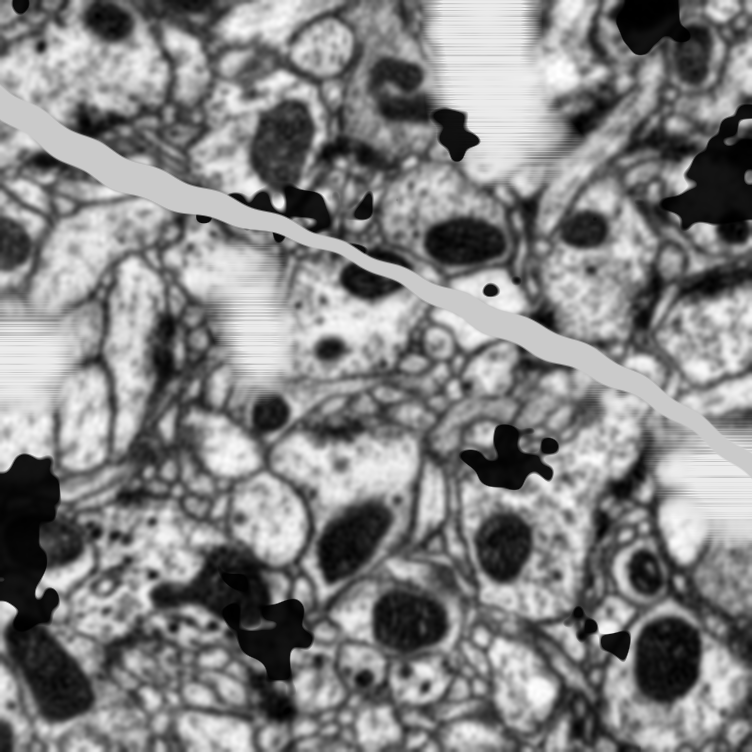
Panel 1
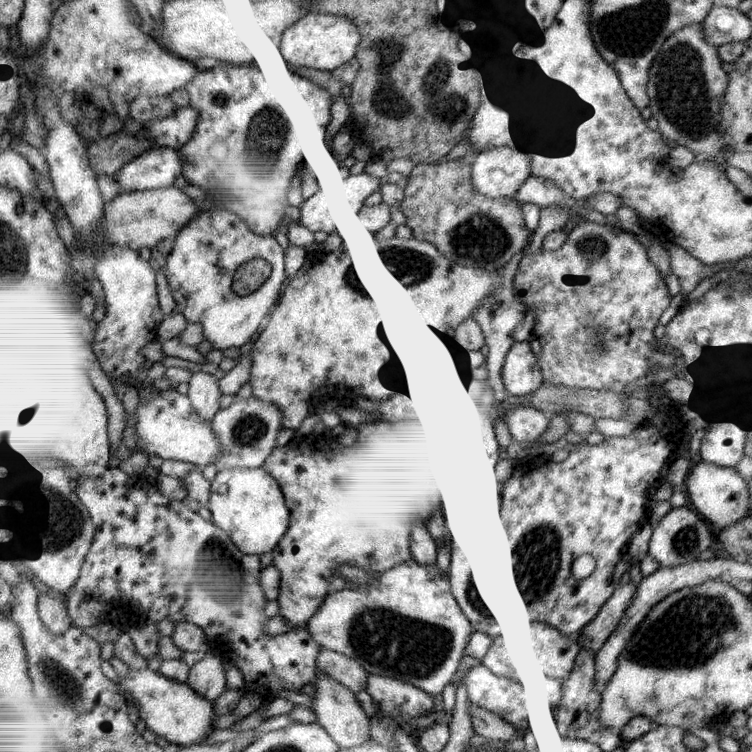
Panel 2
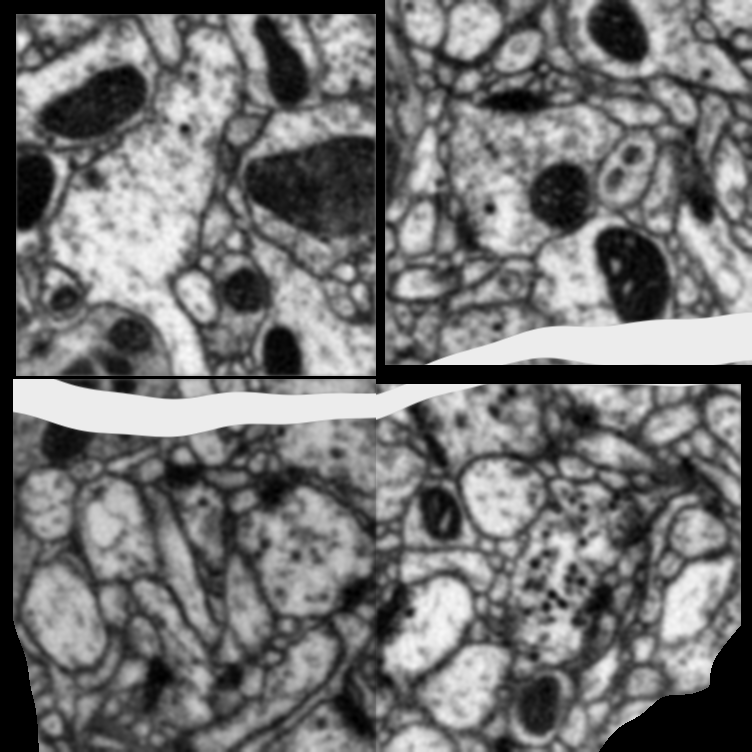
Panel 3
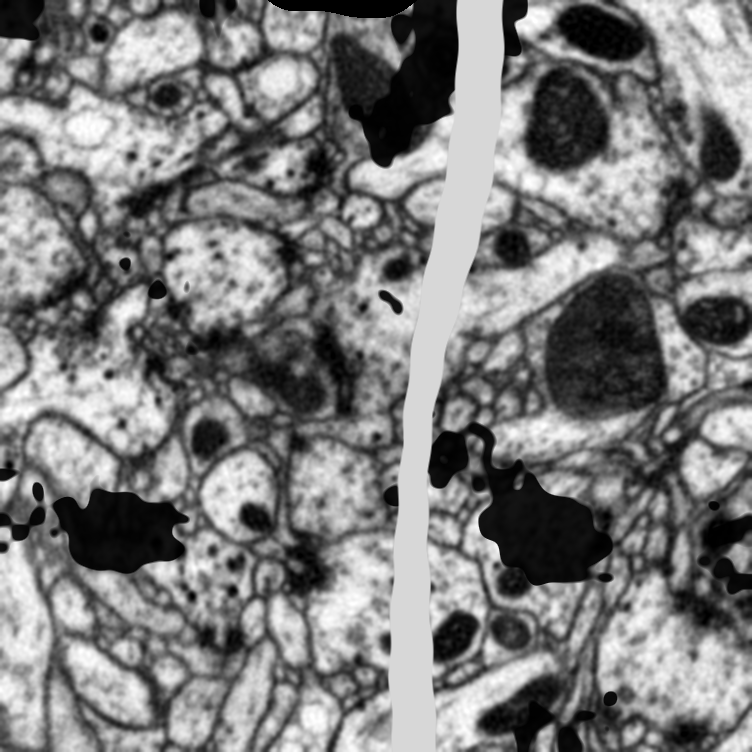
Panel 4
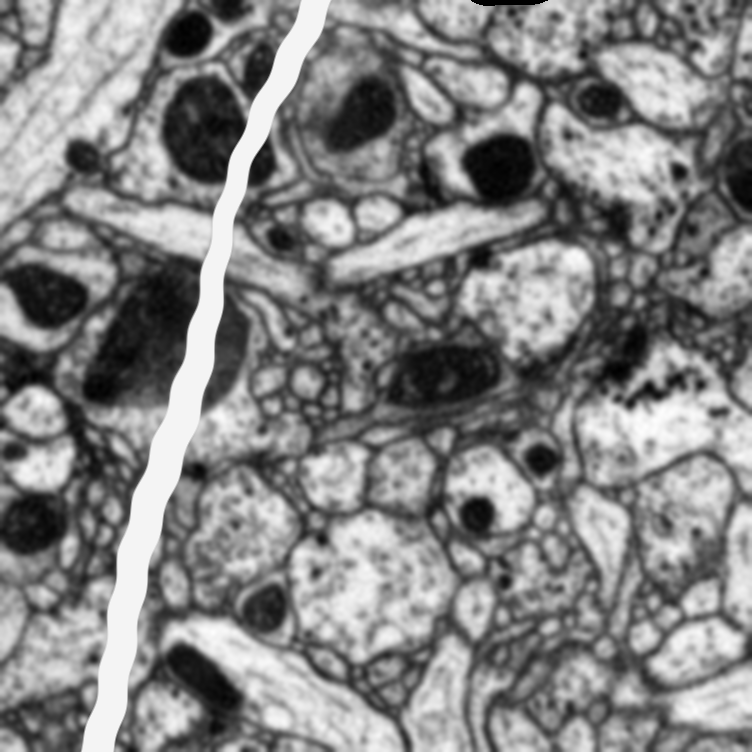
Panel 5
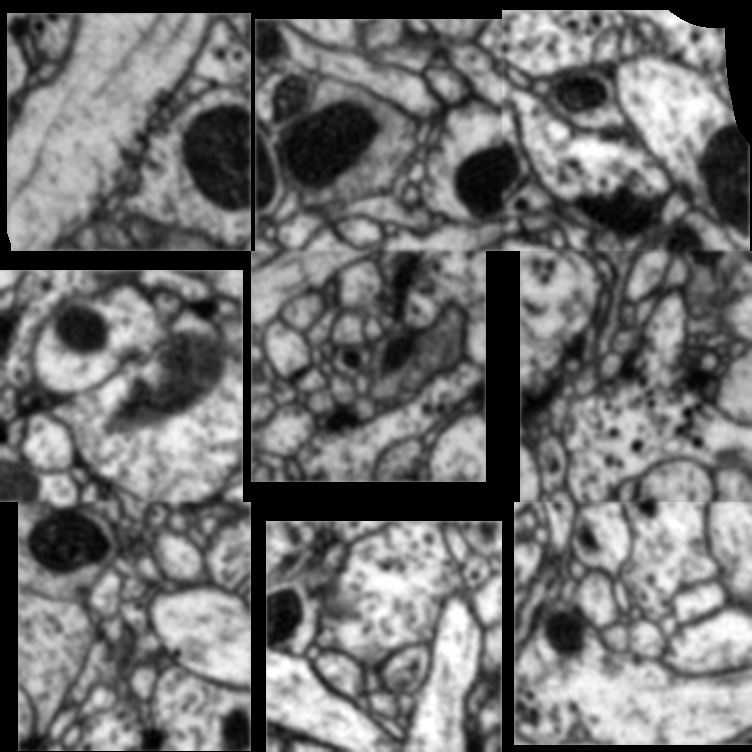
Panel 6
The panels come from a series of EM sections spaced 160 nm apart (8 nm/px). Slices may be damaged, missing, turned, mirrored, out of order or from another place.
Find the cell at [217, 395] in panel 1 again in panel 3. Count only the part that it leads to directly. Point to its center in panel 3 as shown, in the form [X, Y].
[471, 562]

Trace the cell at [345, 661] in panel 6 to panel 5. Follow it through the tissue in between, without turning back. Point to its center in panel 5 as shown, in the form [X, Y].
[330, 665]

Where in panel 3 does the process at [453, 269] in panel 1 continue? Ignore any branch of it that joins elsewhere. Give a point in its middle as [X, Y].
[242, 289]

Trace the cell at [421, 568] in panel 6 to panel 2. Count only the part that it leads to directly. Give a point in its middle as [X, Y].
[411, 630]

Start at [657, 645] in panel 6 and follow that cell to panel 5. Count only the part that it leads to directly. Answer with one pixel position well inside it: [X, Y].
[642, 636]

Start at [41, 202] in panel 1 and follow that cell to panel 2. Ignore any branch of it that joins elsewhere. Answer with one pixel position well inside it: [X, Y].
[11, 169]

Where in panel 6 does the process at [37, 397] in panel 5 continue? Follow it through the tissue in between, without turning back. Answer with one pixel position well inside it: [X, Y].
[45, 445]

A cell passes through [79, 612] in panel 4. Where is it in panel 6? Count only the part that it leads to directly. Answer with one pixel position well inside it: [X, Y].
[694, 603]

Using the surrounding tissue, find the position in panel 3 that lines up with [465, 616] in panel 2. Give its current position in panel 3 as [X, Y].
[592, 221]

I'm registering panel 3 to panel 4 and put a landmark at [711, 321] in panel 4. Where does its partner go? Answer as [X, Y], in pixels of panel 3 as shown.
[293, 88]

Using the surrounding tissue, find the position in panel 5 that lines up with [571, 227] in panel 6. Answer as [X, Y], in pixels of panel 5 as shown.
[589, 220]

